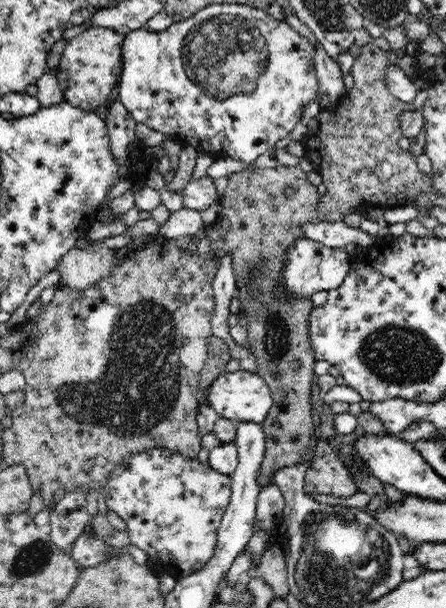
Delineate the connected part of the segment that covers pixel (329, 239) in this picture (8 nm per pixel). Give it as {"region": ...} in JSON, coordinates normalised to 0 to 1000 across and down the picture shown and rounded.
{"region":[[[726,365],[709,368],[679,370],[679,390],[715,396],[735,405],[753,408],[769,408],[780,401],[798,401],[805,410],[818,408],[836,401],[845,390],[821,385],[807,375],[789,375],[776,372],[771,365]]]}

